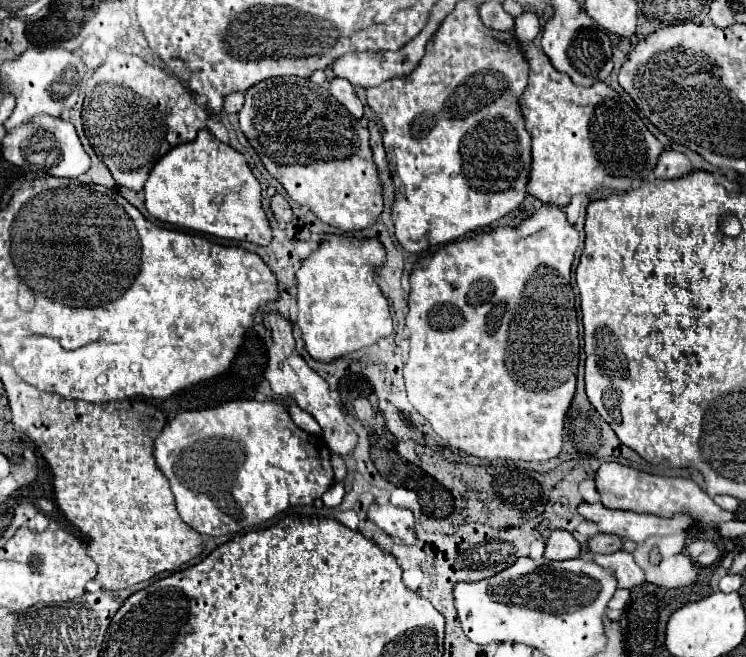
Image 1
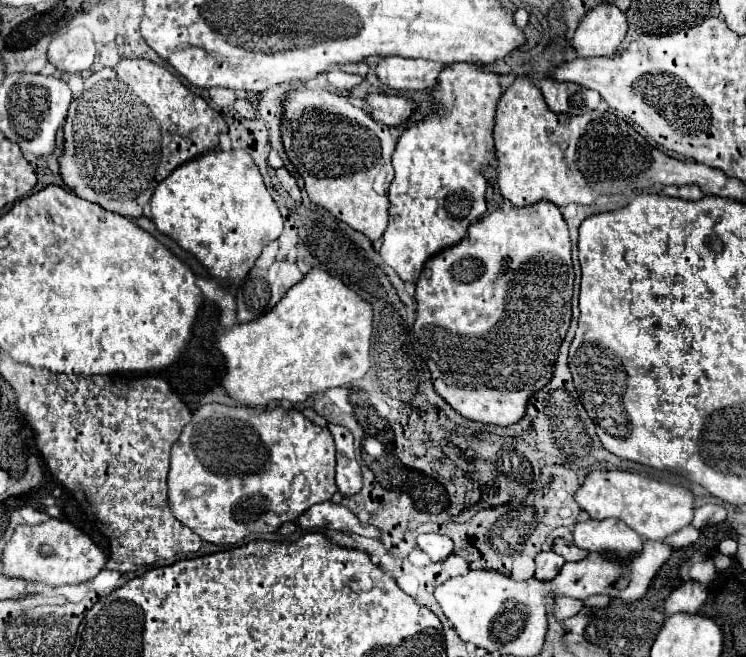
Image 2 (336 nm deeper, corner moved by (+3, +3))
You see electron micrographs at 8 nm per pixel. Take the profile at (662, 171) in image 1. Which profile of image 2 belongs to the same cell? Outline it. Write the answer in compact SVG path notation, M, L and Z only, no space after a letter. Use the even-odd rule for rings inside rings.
M681 185L681 187L663 187L663 195L669 195L669 197L679 197L679 199L691 199L691 201L697 201L703 197L703 191L697 187L697 185Z

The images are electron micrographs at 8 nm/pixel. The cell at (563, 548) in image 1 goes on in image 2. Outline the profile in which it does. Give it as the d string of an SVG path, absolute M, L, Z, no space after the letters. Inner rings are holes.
M539 551L535 557L535 577L537 579L553 579L559 569L565 565L565 559L553 551Z

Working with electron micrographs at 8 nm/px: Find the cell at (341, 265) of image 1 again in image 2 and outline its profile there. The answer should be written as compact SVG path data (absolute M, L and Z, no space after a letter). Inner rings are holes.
M311 269L265 317L221 335L217 347L227 359L223 387L241 405L267 407L269 401L301 403L313 393L349 385L371 365L371 331L373 305L339 277Z

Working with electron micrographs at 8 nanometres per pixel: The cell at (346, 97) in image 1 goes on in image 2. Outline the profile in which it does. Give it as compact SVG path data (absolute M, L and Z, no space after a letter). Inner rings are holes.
M371 93L365 97L365 103L369 105L369 115L387 127L401 125L413 111L413 105L399 95L379 95Z

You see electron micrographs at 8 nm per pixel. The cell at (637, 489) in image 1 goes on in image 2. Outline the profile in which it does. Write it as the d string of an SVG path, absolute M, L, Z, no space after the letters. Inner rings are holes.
M591 471L575 493L575 501L591 519L617 517L633 527L641 537L653 541L665 539L691 525L695 513L695 497L689 489L629 471Z

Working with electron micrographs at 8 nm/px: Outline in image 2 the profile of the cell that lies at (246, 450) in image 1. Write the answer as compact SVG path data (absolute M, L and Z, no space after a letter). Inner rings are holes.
M207 403L183 427L181 437L171 447L169 507L183 525L203 541L215 545L237 545L245 537L277 531L283 523L295 521L311 505L329 501L337 493L335 445L327 427L305 419L299 409L257 409L245 405Z

